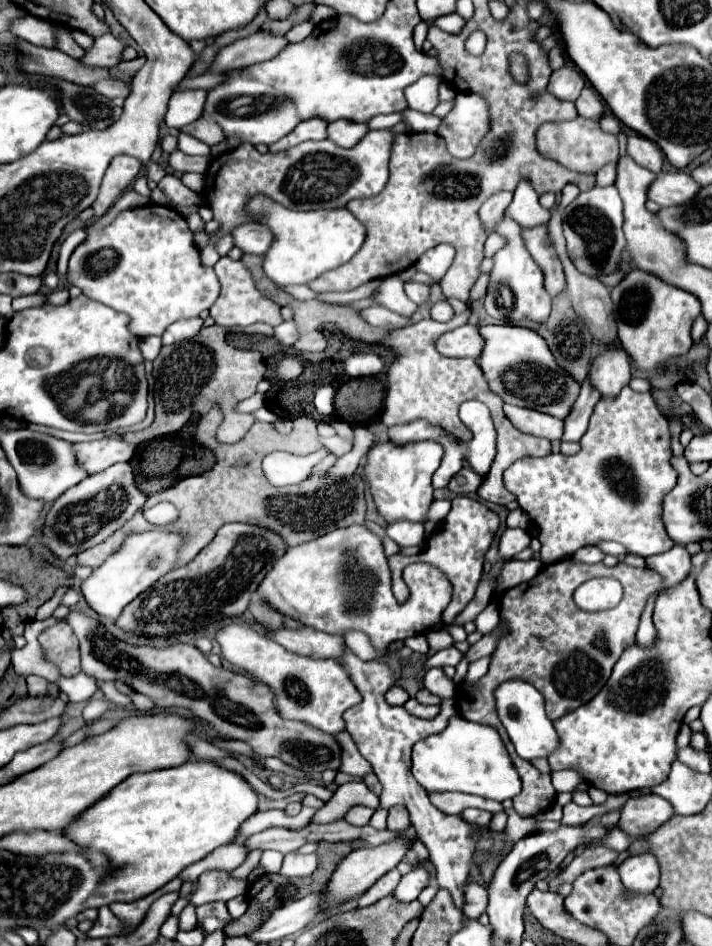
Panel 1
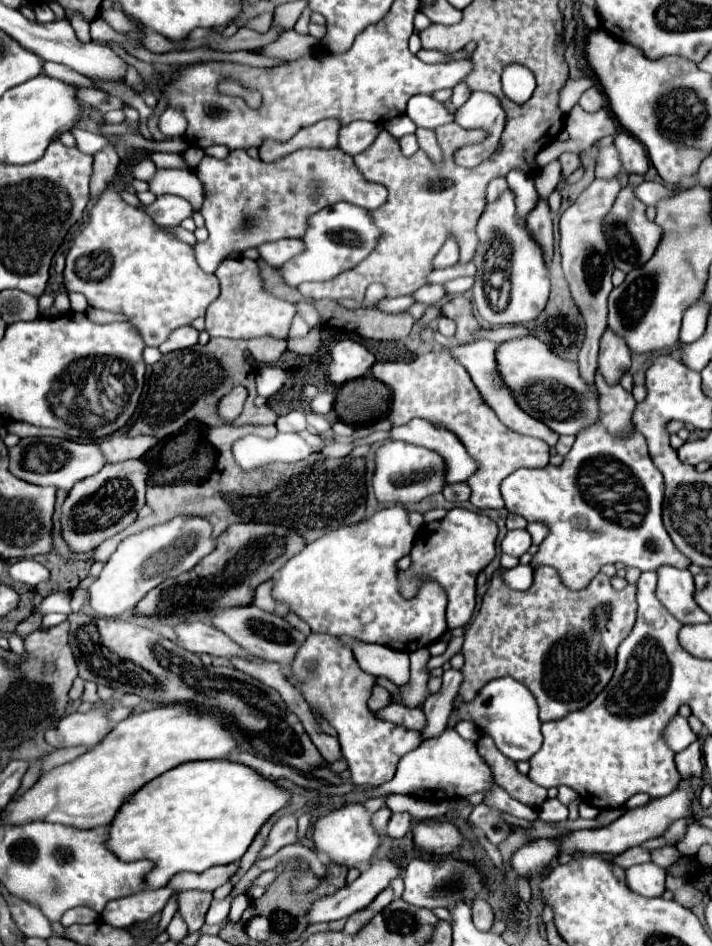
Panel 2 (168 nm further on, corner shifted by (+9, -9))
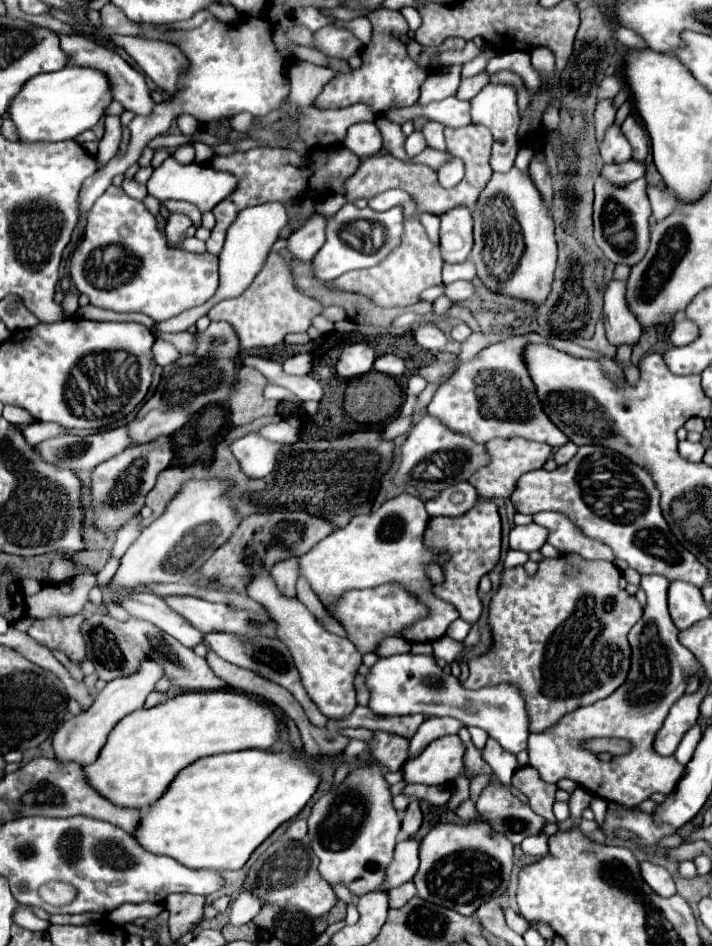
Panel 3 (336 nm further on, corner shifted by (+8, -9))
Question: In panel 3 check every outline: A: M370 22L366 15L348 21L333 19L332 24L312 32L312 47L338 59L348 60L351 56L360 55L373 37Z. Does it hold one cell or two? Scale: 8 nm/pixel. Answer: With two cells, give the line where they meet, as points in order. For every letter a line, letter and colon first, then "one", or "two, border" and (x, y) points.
A: two, border (332, 25), (346, 28), (363, 46)

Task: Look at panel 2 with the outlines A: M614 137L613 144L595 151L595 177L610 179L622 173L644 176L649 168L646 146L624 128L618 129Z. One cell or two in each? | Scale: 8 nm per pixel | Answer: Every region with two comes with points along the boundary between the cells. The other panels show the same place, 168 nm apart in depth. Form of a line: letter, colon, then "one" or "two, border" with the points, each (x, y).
A: two, border (613, 143), (619, 154), (623, 172)

